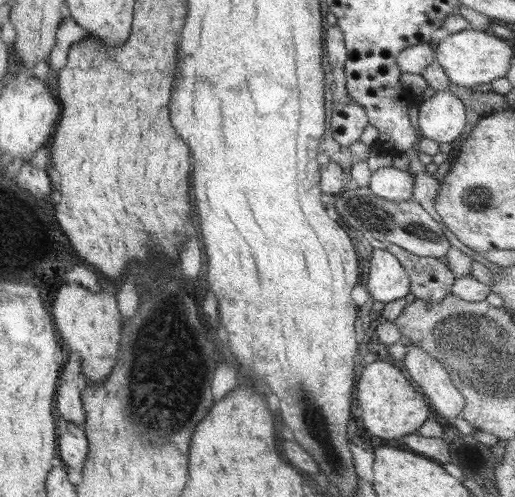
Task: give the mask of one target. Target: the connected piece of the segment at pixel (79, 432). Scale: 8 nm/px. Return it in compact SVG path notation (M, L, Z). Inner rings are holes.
M61 419L61 432L57 432L56 443L60 451L60 459L76 470L82 469L89 450L89 441L85 436L83 426L78 426L72 422L66 422Z

